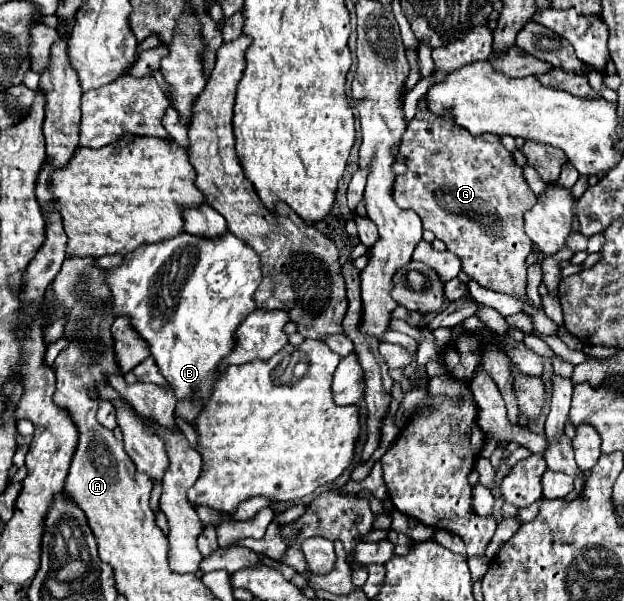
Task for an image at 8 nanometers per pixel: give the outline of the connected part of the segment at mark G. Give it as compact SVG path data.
M419 109L417 115L409 121L409 127L403 135L403 143L399 147L401 155L407 157L407 173L399 175L393 185L395 203L401 209L413 209L421 221L423 229L435 233L449 251L453 251L461 259L463 271L473 277L481 287L493 289L499 293L517 295L523 301L523 313L531 315L533 326L552 326L552 335L557 332L557 325L543 313L533 309L525 299L527 285L527 255L531 253L533 243L523 229L523 213L533 207L537 201L529 183L523 177L523 169L515 163L513 155L503 147L497 135L479 135L473 137L457 123L449 123L449 119L437 119L429 109Z

